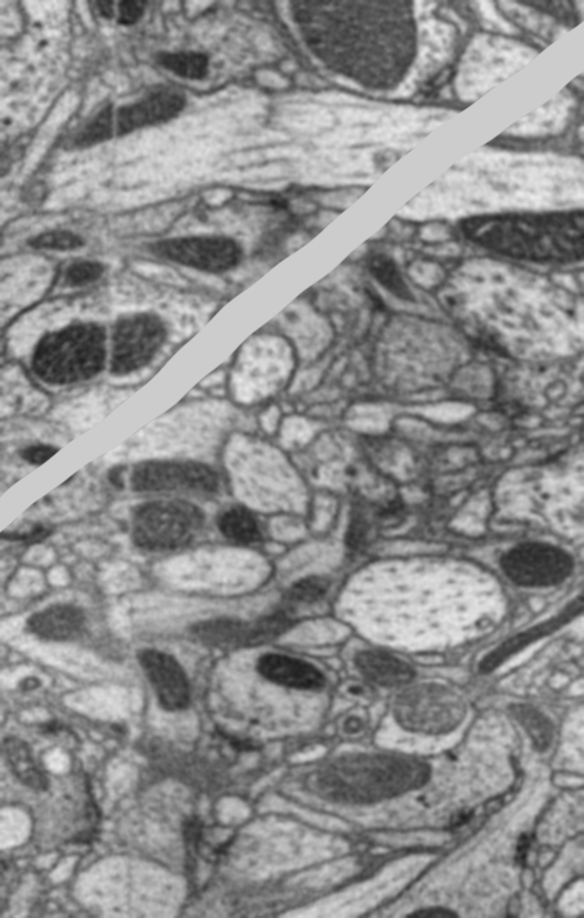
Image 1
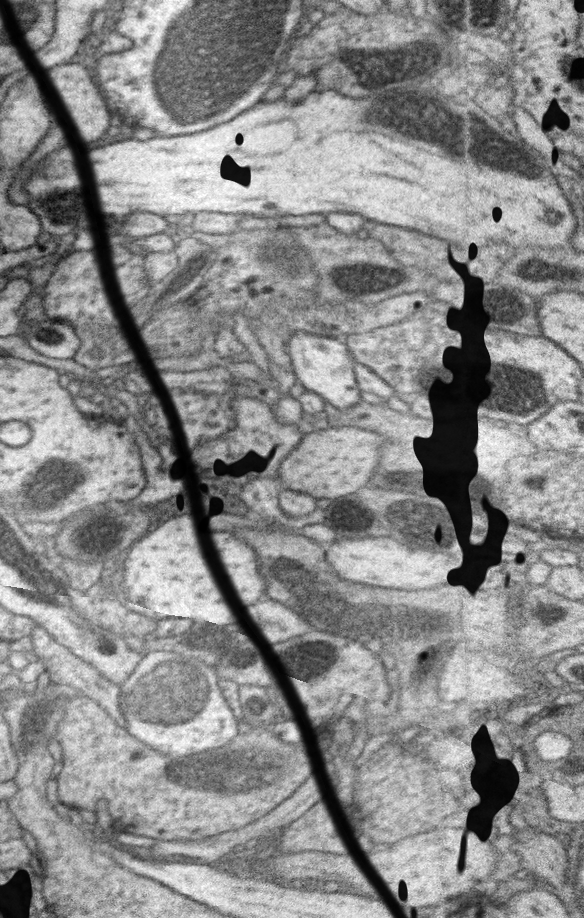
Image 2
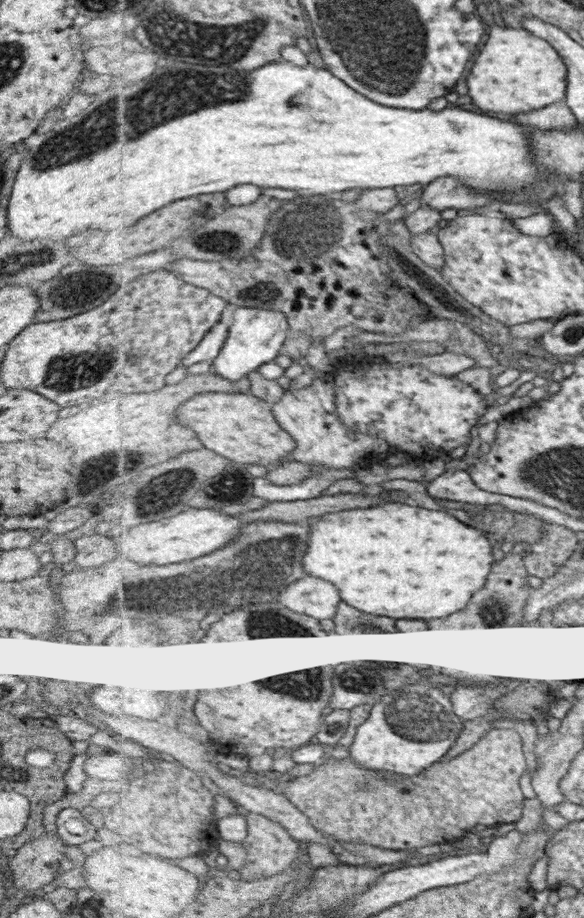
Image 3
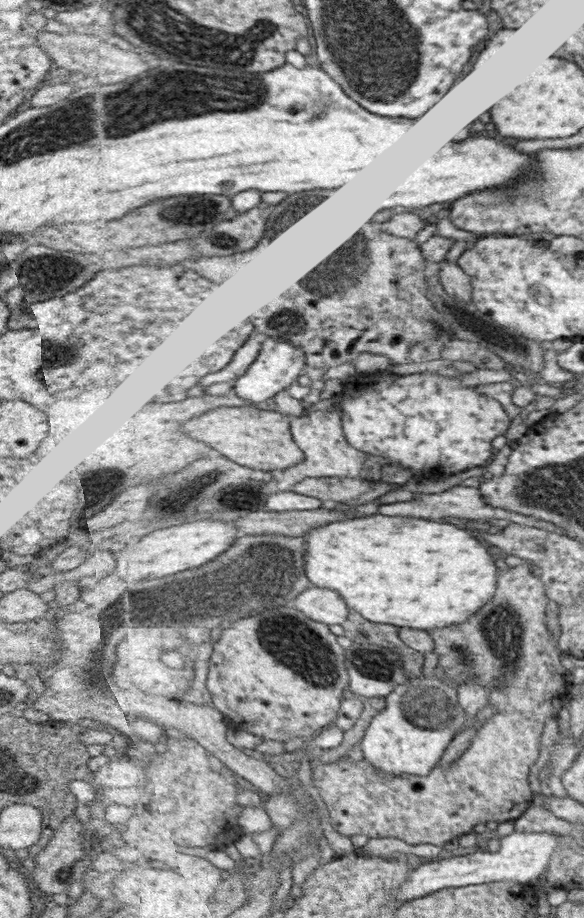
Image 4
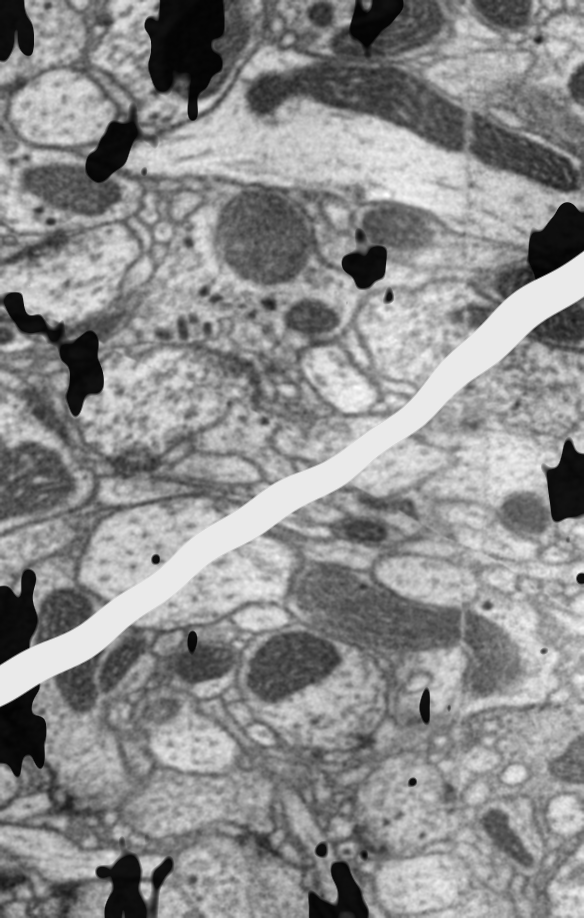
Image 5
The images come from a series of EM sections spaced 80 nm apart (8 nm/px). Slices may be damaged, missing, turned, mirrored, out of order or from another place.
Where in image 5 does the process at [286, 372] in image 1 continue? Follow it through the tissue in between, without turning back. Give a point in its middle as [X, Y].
[325, 368]

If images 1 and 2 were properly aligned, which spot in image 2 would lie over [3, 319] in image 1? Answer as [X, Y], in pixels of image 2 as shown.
[576, 353]

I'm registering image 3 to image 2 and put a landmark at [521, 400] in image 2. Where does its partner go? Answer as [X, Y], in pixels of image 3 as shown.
[67, 381]

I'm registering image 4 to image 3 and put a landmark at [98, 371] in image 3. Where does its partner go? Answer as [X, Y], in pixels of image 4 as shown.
[81, 354]

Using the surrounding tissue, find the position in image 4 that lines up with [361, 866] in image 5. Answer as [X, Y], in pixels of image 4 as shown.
[241, 866]

